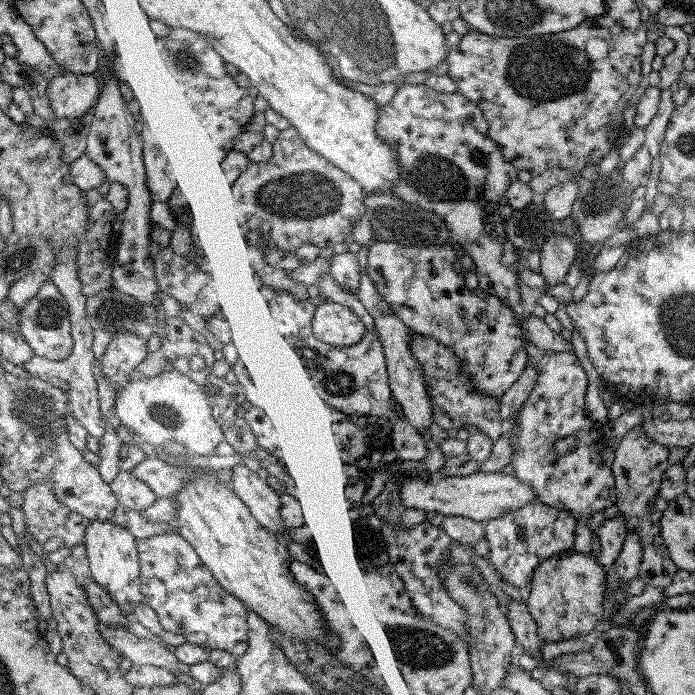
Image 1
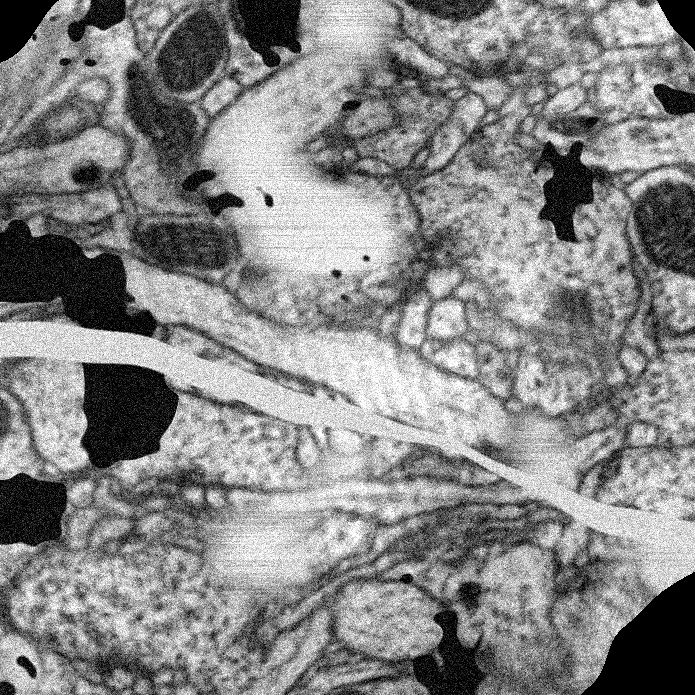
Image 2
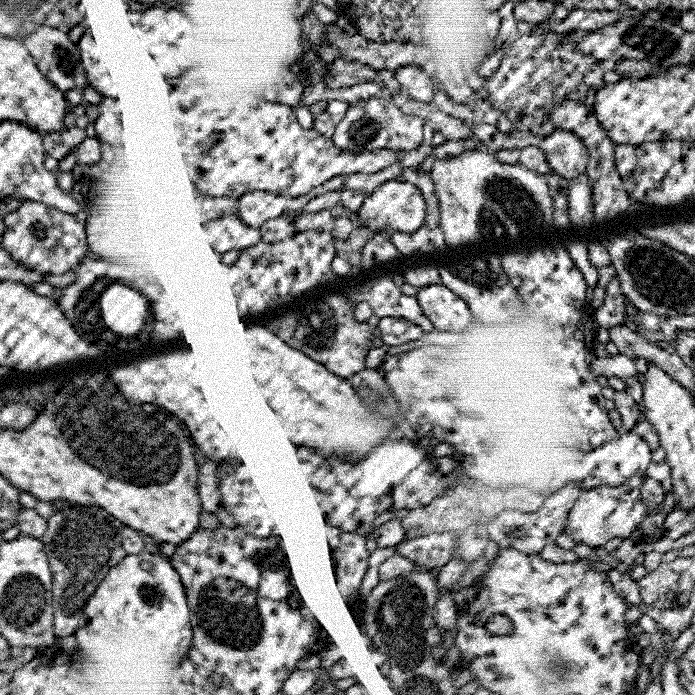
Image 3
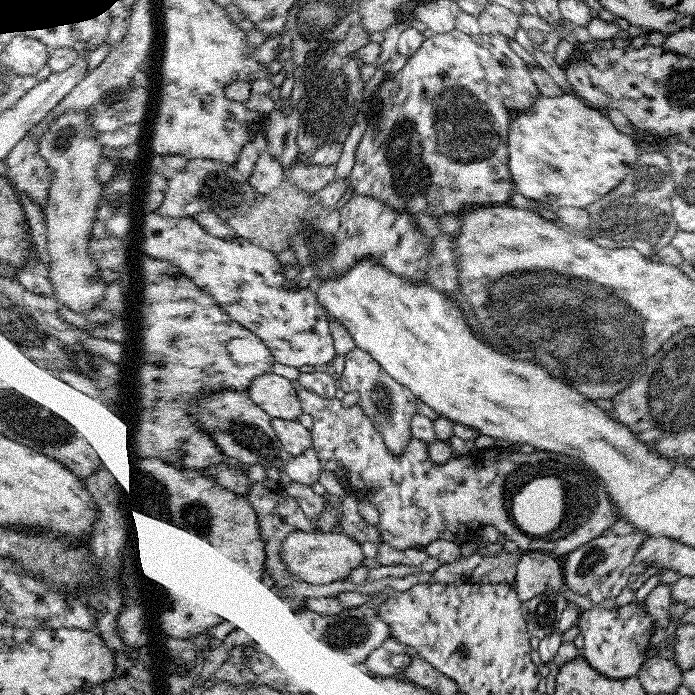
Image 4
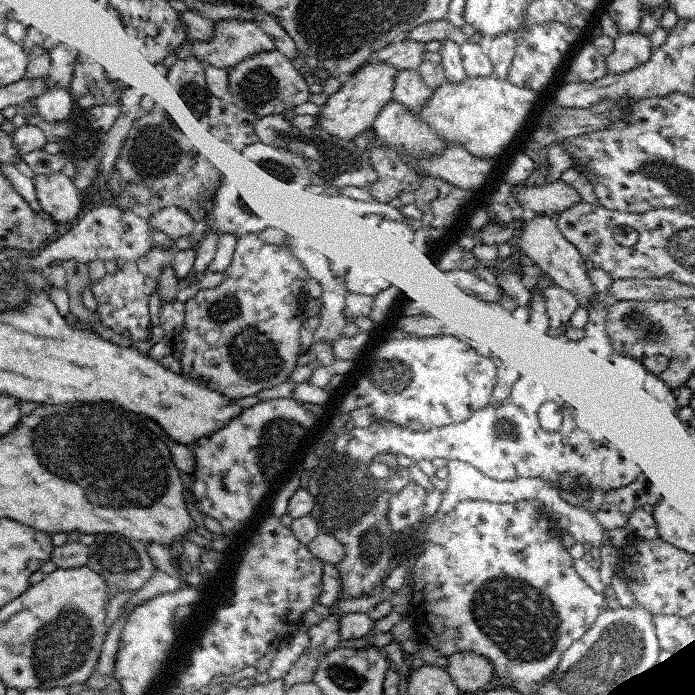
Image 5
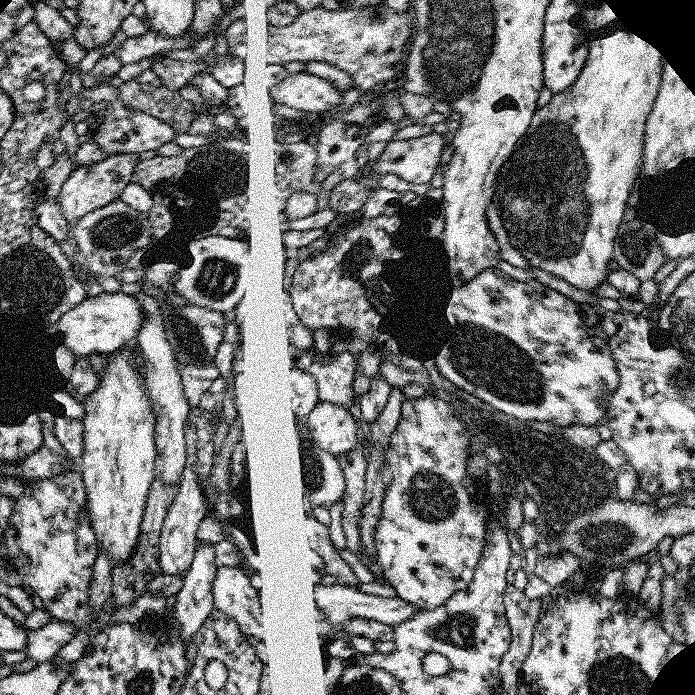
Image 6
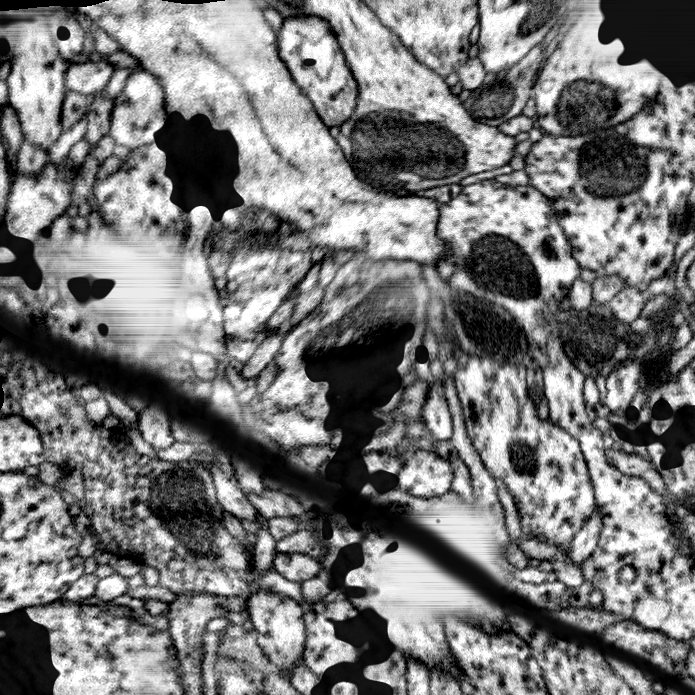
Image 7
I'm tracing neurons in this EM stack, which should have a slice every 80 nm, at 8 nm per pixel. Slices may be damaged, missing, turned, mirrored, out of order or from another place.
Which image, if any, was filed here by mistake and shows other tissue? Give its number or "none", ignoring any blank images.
2

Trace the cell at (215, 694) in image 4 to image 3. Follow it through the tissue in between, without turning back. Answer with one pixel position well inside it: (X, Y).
(411, 79)

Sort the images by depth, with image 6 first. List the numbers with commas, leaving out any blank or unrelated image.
6, 5, 7, 1, 3, 4

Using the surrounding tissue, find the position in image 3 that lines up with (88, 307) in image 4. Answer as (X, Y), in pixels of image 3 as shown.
(653, 385)

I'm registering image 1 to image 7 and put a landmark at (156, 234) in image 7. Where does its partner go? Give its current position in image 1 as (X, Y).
(74, 56)

